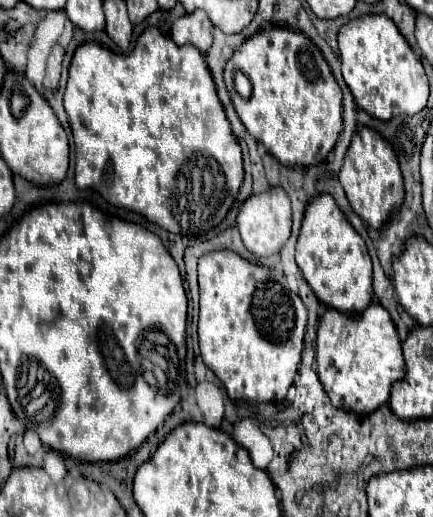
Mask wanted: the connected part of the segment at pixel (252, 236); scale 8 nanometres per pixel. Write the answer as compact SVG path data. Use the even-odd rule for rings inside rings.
M271 187L265 193L251 195L239 209L237 229L241 233L245 247L251 253L255 253L257 257L275 255L285 245L291 233L291 205L289 205L287 193L281 187Z

